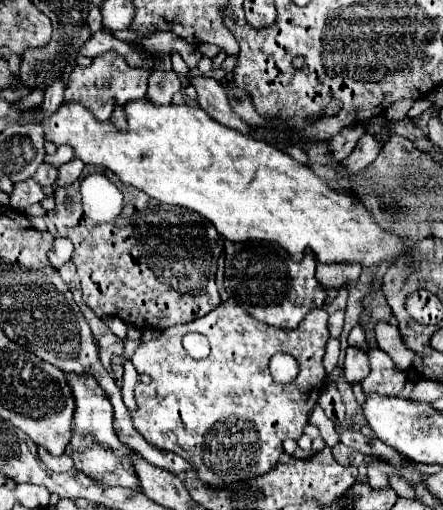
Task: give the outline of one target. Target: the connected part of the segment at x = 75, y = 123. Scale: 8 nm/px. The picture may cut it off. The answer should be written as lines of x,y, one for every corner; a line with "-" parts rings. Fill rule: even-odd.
147,97
137,99
137,101
129,101
129,103
125,103
125,115
127,115
127,127
125,127
125,129
115,127
115,123
113,123
111,119
107,119
107,121
95,119
95,115
93,115
87,107
83,107
81,103
75,103
75,101
65,101
65,103
61,103
61,107
59,107
53,115
49,115
49,117
41,115
39,107
33,107
31,111
33,111
33,113
31,113
31,117
27,119
27,123
39,123
39,125
43,125
43,127
45,127
45,139
47,139
47,141
55,143
57,147
59,147
59,145
69,145
69,147
73,147
75,157
81,159
85,165
95,165
95,167
103,167
103,169
107,169
107,171
113,171
113,173
121,179
121,183
133,185
135,189
147,193
149,197
157,199
159,203
169,203
169,205
185,207
185,209
189,209
189,211
197,211
199,215
203,215
205,219
209,219
209,221
215,225
215,229
217,229
225,239
229,239
229,241
235,241
235,243
275,241
275,243
279,243
281,247
285,247
295,261
301,261
303,251
305,251
305,249
311,249
311,251
315,253
315,257
317,257
319,263
361,263
363,267
375,267
375,265
379,265
381,261
395,259
395,257
399,255
399,251
403,251
403,245
405,245
405,243
403,243
399,237
391,235
389,231
381,229
379,223
369,215
369,211
365,209
365,205
355,205
355,203
353,203
353,195
351,195
349,191
333,191
333,189
331,189
325,181
321,181
307,165
295,161
295,159
289,157
285,151
281,151
281,149
277,149
277,147
273,147
273,145
269,145
269,143
265,143
265,141
257,141
257,139
251,139
251,137
243,137
243,133
233,131
233,129
229,129
229,127
213,121
213,119
211,119
203,109
199,109
199,107
191,107
191,105
165,105
165,107
161,105
161,107
157,107
157,105
153,105

